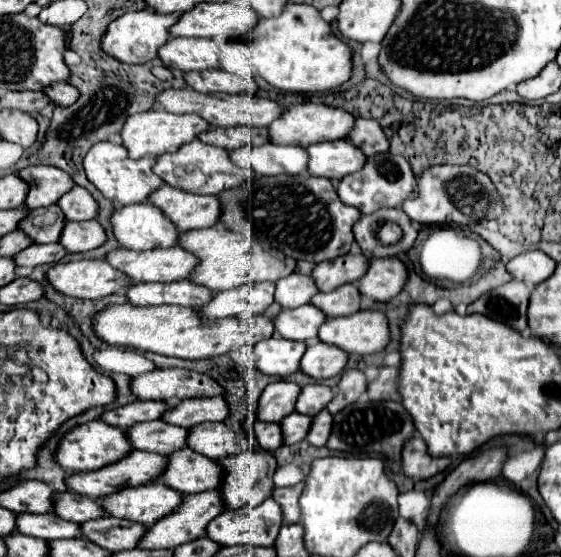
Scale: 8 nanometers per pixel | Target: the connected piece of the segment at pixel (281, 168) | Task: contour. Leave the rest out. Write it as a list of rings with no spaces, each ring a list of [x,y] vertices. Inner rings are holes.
[[[261,144],[261,146],[243,146],[229,152],[231,162],[241,168],[253,168],[263,176],[277,174],[301,174],[305,172],[305,148],[289,144]]]

